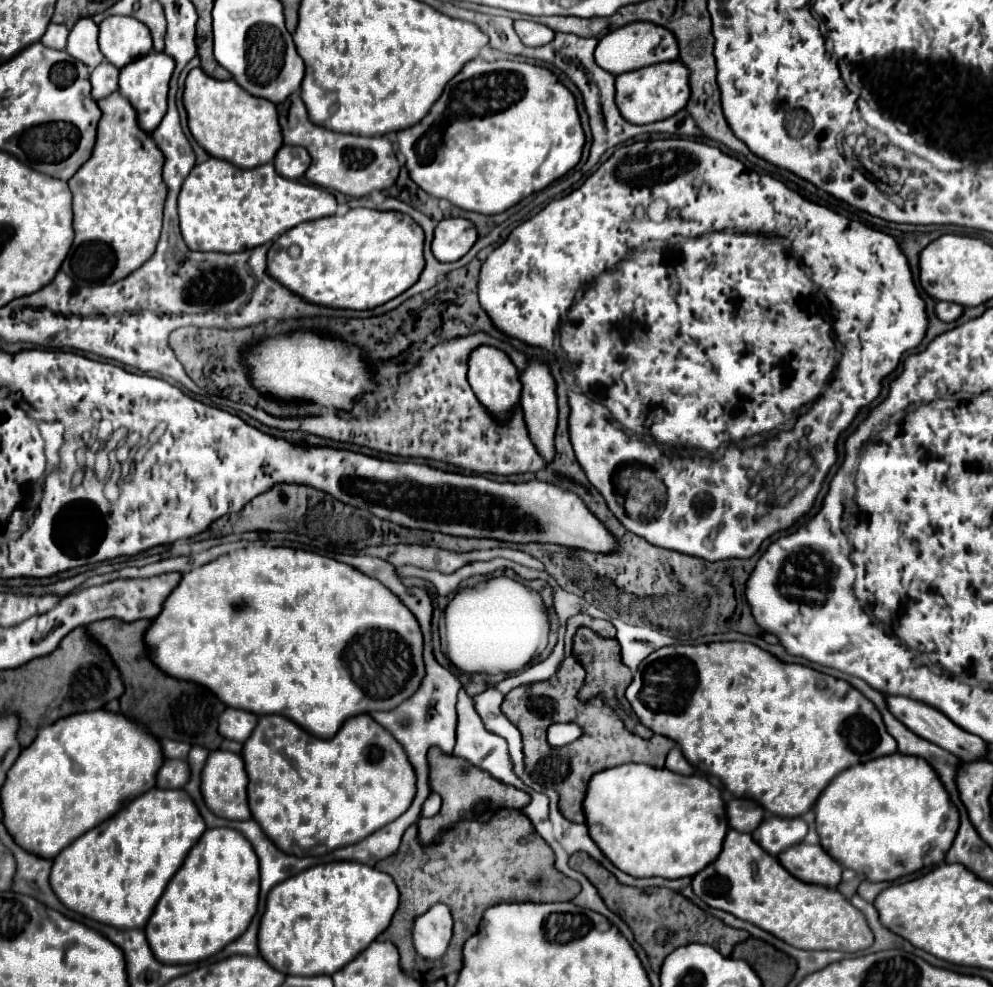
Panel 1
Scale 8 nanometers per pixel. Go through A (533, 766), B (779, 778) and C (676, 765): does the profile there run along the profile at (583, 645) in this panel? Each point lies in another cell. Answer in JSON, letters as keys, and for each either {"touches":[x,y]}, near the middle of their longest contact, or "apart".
{"A":{"touches":[585,676]},"B":{"touches":[631,706]},"C":"apart"}

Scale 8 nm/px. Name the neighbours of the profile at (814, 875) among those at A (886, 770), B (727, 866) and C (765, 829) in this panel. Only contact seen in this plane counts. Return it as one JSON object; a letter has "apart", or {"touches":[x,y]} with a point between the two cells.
{"A":{"touches":[830,855]},"B":{"touches":[799,878]},"C":{"touches":[790,847]}}

